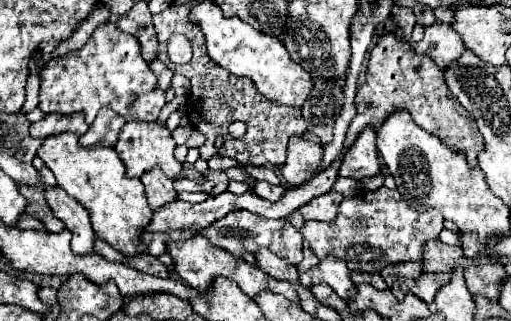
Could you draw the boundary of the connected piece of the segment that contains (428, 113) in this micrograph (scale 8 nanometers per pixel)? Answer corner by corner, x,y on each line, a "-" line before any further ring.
395,33
381,35
377,45
371,49
367,77
357,91
355,107
357,115
349,125
345,149
349,149
357,133
361,133
361,129
367,125
381,125
381,121
389,117
391,111
395,113
399,109
407,109
419,127
431,133
439,133
445,143
467,155
469,167
477,167
477,155
485,143
473,117
461,105
457,105
457,101
453,101
453,95
449,93
449,87
443,79
443,69
431,57
415,53
411,43
397,37

